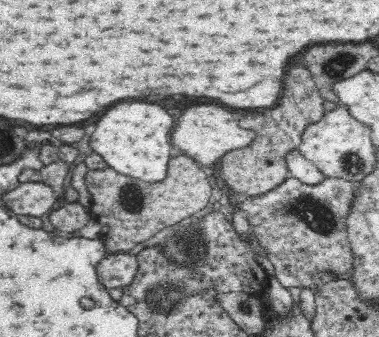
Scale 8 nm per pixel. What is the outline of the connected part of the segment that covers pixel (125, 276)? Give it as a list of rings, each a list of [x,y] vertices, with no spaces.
[[[128,252],[108,253],[97,265],[99,282],[107,288],[125,288],[132,283],[138,269],[135,255]]]

